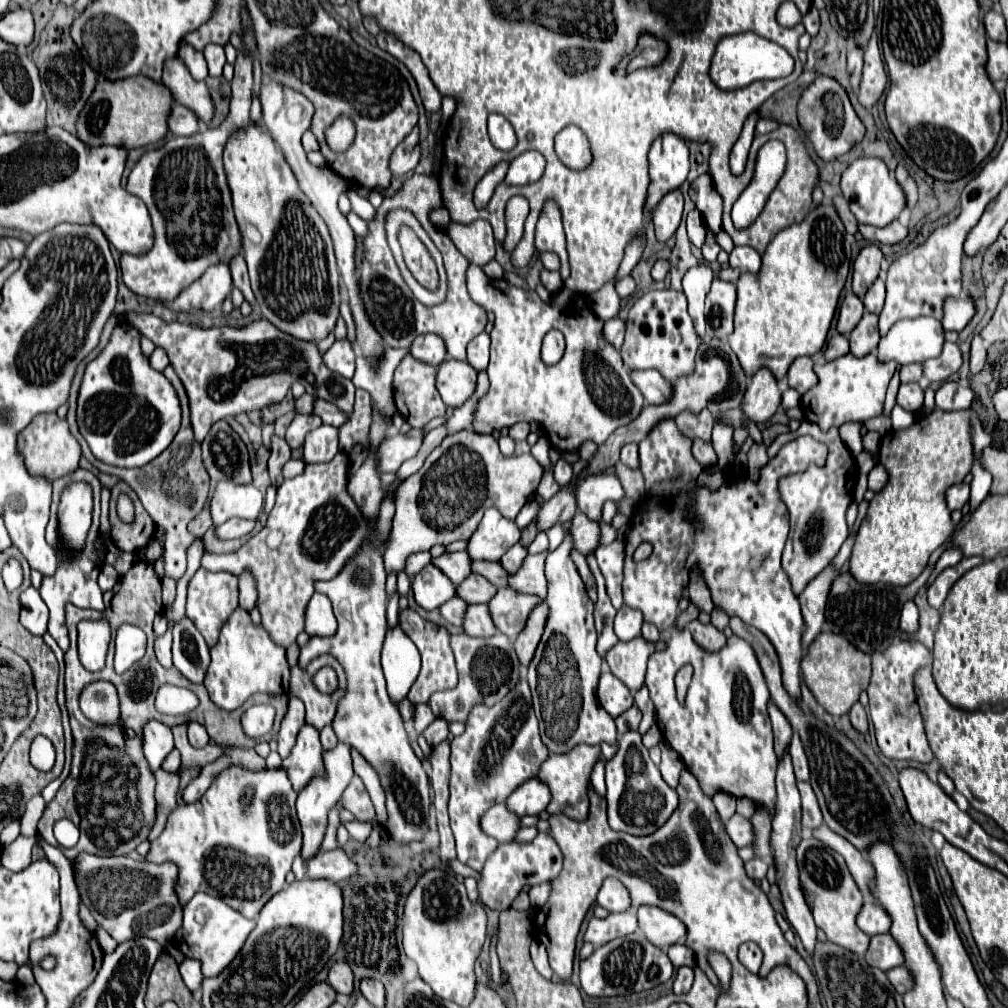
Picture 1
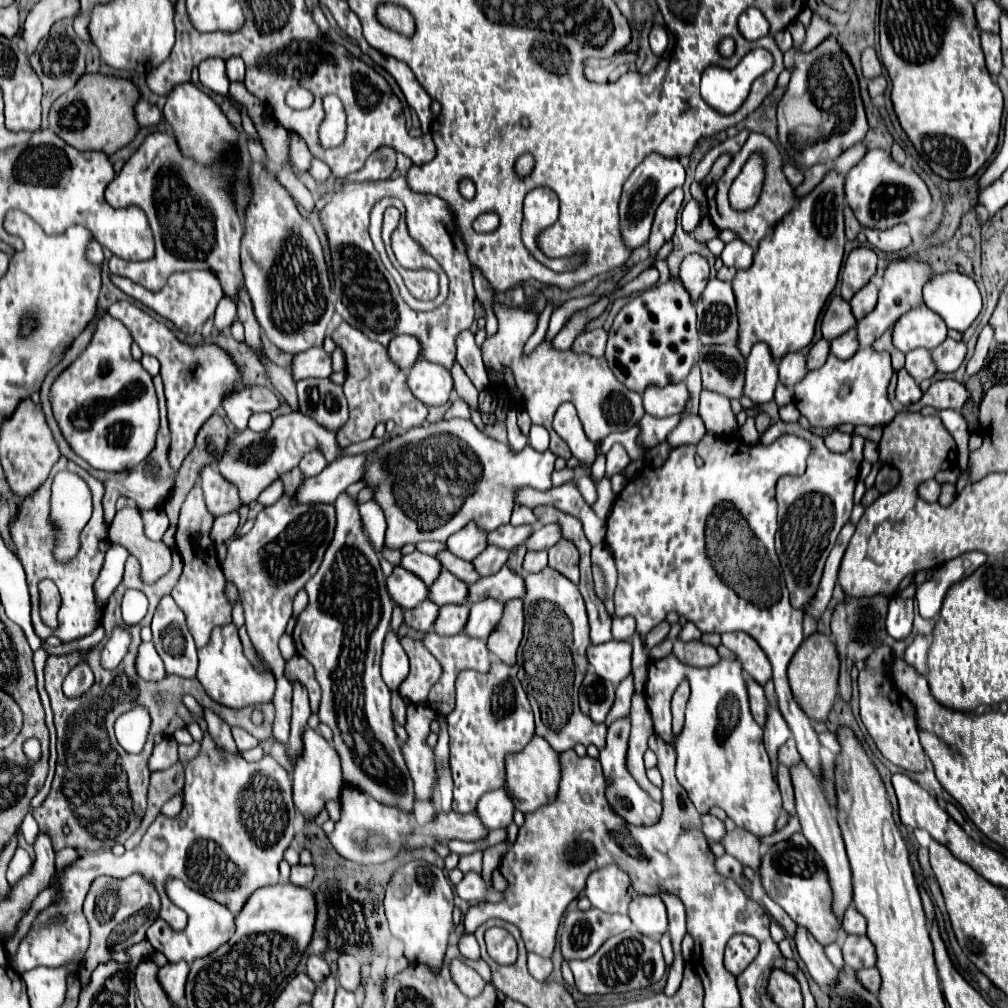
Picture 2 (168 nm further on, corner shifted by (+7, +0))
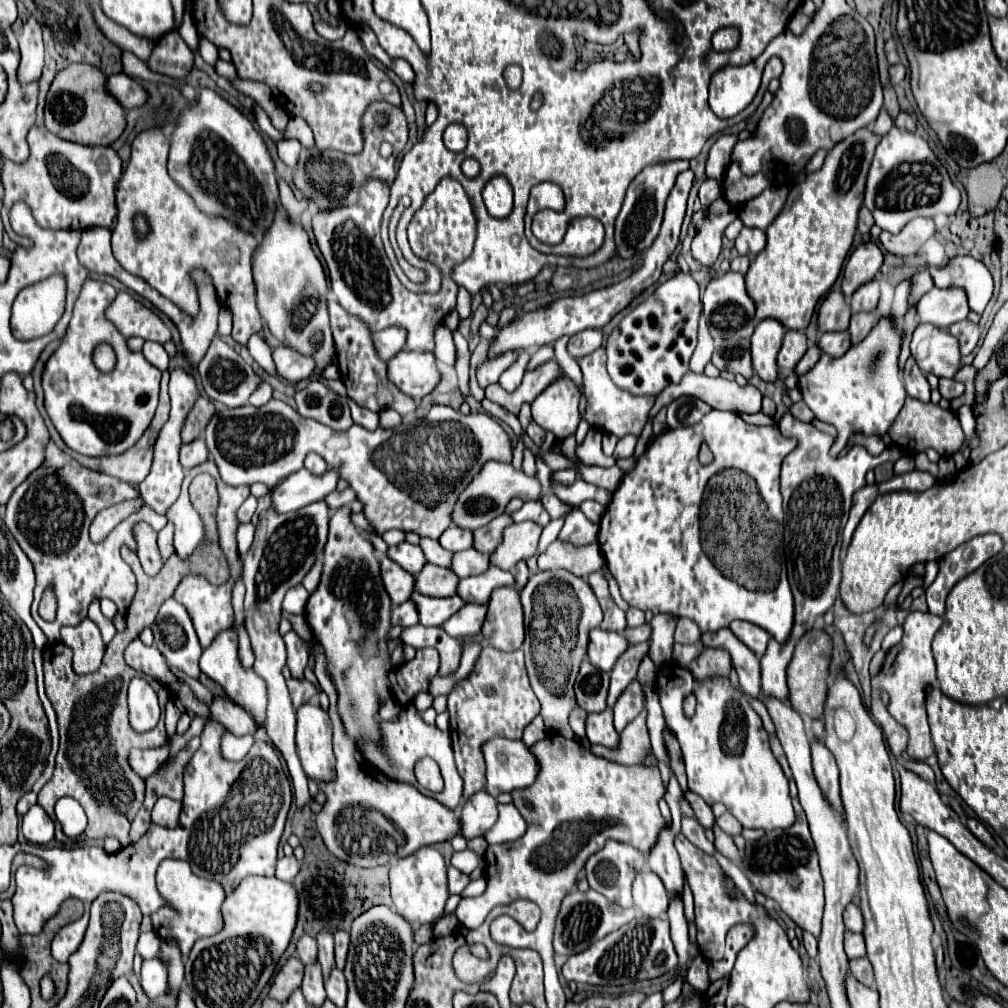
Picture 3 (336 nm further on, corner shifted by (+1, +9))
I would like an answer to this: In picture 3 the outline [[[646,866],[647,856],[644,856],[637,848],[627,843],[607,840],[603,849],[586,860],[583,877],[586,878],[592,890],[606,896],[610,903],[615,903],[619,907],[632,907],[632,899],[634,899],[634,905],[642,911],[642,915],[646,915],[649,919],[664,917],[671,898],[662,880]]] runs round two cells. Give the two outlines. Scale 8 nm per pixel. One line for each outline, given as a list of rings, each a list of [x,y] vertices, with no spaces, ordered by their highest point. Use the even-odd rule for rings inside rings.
[[[607,840],[603,849],[595,852],[586,860],[583,877],[586,878],[592,890],[606,896],[610,903],[615,903],[619,907],[632,907],[633,893],[631,890],[634,878],[637,872],[646,866],[647,856],[644,856],[637,848],[627,843]]]
[[[645,867],[637,872],[631,892],[634,905],[649,919],[664,917],[671,901],[662,880],[653,871]]]

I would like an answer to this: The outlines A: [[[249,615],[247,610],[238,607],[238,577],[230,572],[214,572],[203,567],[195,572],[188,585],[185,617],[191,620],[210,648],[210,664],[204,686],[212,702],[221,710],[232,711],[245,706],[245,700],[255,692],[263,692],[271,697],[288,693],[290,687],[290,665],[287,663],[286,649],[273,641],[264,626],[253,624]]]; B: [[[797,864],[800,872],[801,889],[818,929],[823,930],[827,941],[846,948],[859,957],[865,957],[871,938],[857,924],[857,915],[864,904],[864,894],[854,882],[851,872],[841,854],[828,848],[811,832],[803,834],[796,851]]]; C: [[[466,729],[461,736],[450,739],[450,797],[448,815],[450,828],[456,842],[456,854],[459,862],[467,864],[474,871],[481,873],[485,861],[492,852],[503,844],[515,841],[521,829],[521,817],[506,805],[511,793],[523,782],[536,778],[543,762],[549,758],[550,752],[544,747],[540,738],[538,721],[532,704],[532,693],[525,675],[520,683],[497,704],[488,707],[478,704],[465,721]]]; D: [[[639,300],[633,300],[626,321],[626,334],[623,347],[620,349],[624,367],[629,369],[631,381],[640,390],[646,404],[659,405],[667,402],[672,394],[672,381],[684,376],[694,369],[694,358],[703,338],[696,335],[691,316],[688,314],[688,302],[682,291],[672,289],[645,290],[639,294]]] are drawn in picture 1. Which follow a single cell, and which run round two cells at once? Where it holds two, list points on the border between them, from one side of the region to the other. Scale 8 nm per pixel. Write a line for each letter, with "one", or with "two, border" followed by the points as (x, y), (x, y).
A: two, border (237, 606), (226, 619), (216, 642), (210, 649)
B: one
C: two, border (505, 803), (495, 803), (479, 820), (480, 827), (488, 835), (494, 837), (497, 843)
D: two, border (630, 370), (653, 368), (667, 380), (671, 381)

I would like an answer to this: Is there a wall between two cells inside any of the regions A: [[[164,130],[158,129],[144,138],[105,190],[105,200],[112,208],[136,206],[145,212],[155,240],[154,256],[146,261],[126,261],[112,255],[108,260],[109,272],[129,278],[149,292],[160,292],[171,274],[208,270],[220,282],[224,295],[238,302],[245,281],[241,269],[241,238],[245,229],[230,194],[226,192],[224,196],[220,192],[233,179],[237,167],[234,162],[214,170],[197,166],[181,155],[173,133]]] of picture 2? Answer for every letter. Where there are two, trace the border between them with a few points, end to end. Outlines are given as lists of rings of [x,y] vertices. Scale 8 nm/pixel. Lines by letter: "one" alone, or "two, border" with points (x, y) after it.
A: one

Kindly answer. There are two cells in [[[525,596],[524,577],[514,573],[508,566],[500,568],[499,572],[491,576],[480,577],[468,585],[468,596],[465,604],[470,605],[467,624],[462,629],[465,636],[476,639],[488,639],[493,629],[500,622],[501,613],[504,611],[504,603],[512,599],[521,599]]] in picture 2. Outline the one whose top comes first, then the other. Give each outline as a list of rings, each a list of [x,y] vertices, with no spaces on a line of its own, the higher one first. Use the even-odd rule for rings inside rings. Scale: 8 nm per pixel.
[[[508,566],[500,568],[491,576],[480,577],[468,585],[465,604],[472,605],[478,601],[493,599],[500,603],[521,599],[525,596],[524,577],[514,573]]]
[[[493,599],[475,602],[470,605],[467,624],[462,629],[462,633],[470,638],[488,639],[500,622],[503,611],[504,603]]]

